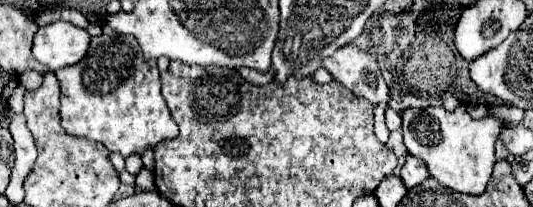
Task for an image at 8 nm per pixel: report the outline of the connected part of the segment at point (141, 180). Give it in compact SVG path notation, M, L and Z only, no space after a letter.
M144 171L136 176L136 188L140 190L154 190L154 177L150 171Z

